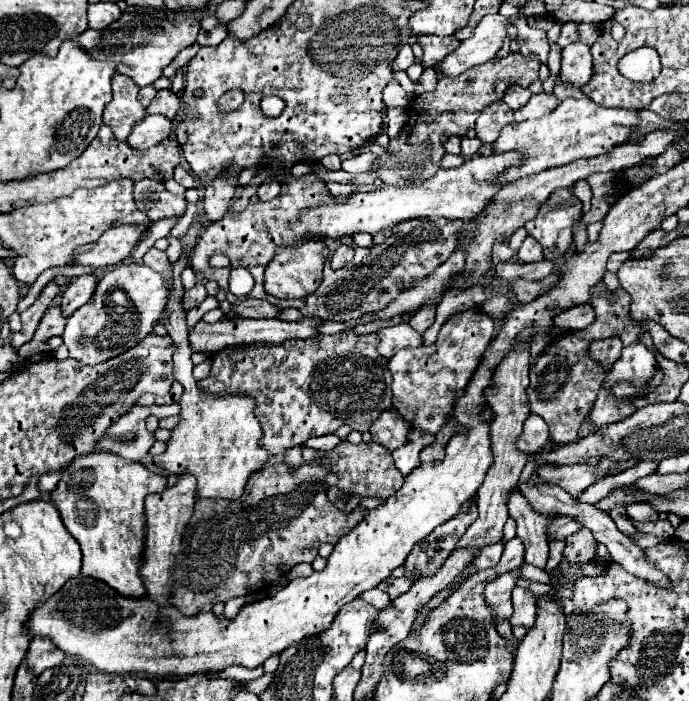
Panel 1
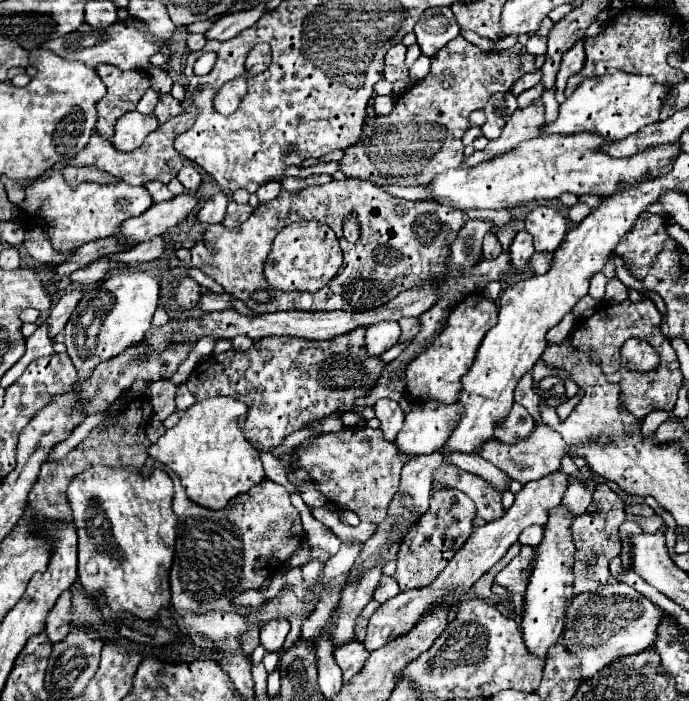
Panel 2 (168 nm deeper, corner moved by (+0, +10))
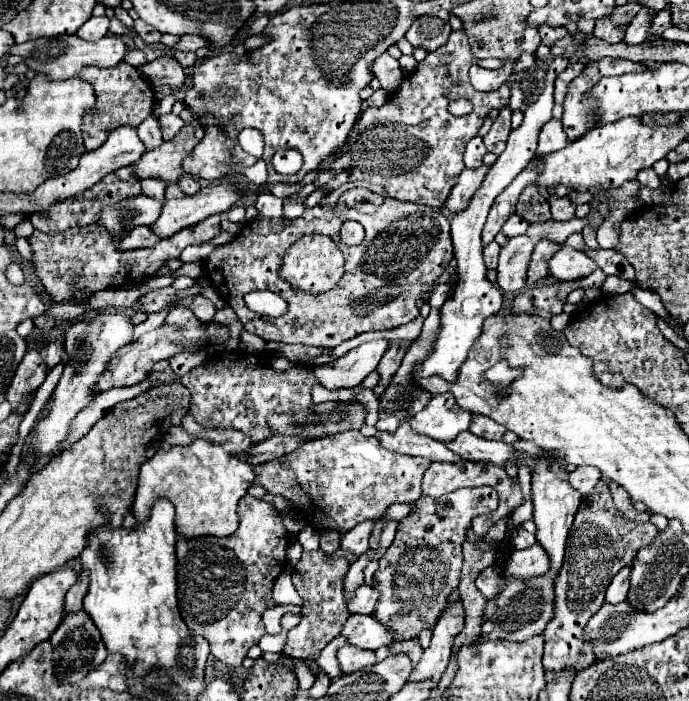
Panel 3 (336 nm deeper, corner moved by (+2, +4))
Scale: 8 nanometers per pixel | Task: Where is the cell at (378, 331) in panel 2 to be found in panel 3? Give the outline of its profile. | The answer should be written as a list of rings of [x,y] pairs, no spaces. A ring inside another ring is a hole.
[[[385,339],[363,343],[361,347],[335,359],[335,363],[331,361],[327,365],[315,367],[315,377],[325,389],[331,389],[331,391],[357,387],[371,371],[375,371],[387,347],[389,347],[389,341]]]

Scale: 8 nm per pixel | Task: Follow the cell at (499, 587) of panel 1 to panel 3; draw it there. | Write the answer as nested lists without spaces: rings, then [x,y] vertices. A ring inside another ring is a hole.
[[[535,543],[527,549],[515,551],[509,561],[507,571],[519,579],[529,579],[535,575],[545,575],[549,571],[549,567],[551,567],[551,563],[549,563],[547,551],[543,551],[543,547],[539,543]]]

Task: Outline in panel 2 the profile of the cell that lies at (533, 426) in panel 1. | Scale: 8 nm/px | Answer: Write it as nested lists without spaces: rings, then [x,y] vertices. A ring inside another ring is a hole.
[[[515,403],[509,417],[505,419],[505,423],[501,423],[501,429],[497,431],[497,439],[513,445],[513,443],[525,439],[533,431],[533,427],[535,427],[533,417],[527,413],[525,407]]]

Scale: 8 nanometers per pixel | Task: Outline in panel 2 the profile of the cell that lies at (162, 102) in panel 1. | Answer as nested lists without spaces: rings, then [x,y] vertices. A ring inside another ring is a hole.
[[[163,93],[163,95],[159,97],[159,103],[157,103],[157,107],[155,107],[153,113],[157,115],[157,119],[159,119],[161,123],[165,123],[169,117],[181,113],[181,109],[183,109],[183,105],[181,105],[171,93]]]

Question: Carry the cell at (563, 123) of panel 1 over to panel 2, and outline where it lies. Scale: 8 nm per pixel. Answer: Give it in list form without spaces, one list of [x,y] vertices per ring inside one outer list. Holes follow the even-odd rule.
[[[615,71],[613,75],[605,75],[601,81],[585,79],[565,103],[559,105],[559,115],[555,121],[545,123],[541,133],[599,133],[607,143],[621,141],[641,127],[659,119],[659,109],[669,93],[671,85],[655,83],[647,75],[633,75],[625,71]]]

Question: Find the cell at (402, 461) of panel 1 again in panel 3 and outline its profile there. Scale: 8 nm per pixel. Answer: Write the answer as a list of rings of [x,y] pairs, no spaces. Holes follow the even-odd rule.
[[[451,393],[435,395],[429,405],[411,419],[411,427],[421,435],[427,435],[435,441],[451,441],[461,431],[467,431],[471,423],[471,413],[461,409],[455,403]]]

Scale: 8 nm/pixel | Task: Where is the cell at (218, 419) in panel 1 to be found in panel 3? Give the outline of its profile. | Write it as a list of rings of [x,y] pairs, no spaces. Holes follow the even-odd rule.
[[[193,439],[189,447],[173,447],[171,451],[161,451],[141,467],[139,475],[139,487],[133,503],[133,515],[137,521],[147,521],[151,507],[157,499],[167,499],[175,507],[175,529],[183,539],[193,539],[193,537],[229,537],[237,531],[239,517],[237,517],[237,503],[239,499],[247,493],[249,485],[255,479],[255,471],[249,463],[243,463],[241,459],[235,459],[233,455],[225,453],[223,447],[211,445],[203,439]]]

